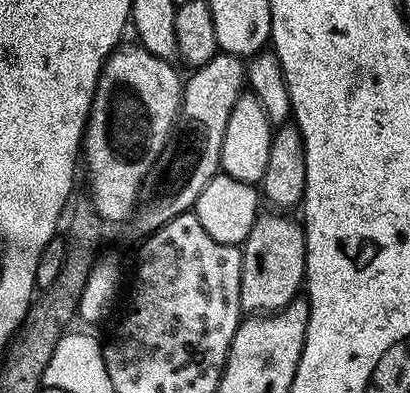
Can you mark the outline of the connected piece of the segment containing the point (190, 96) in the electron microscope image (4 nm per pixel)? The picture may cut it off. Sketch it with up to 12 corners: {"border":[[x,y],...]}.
{"border":[[219,52],[184,82],[179,126],[143,181],[176,218],[220,172],[246,64]]}

